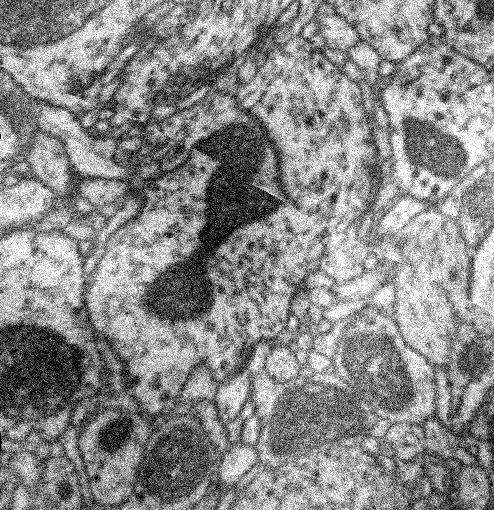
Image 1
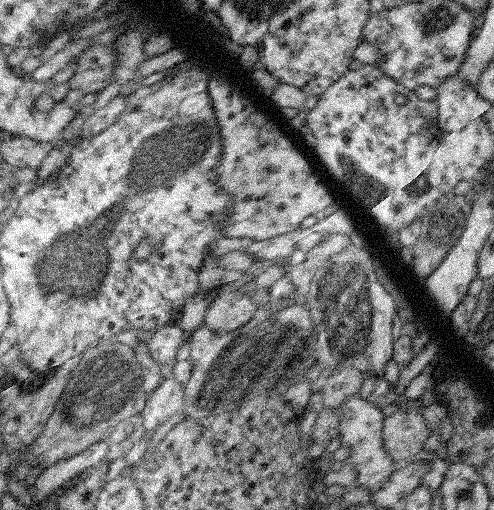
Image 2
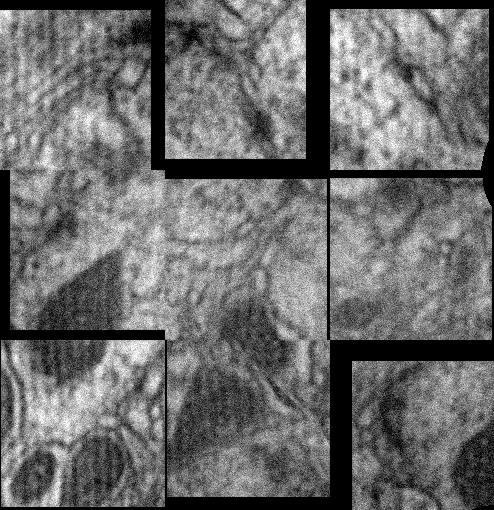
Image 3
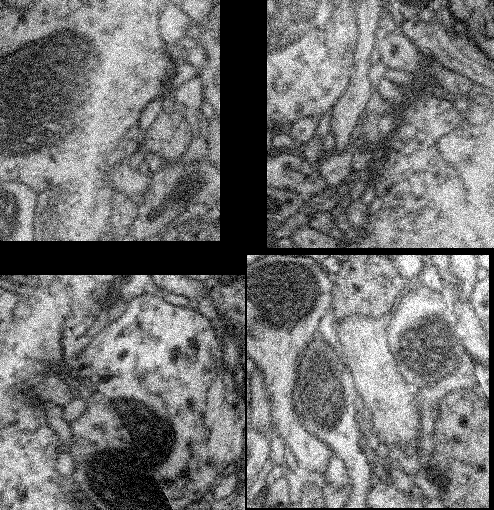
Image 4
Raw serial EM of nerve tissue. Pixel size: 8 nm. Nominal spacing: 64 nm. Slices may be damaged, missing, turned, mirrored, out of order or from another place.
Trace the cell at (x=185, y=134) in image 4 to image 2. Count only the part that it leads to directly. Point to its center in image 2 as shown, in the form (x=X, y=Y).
(x=231, y=311)

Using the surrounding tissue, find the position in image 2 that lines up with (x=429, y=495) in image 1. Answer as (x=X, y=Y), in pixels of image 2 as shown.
(x=347, y=443)

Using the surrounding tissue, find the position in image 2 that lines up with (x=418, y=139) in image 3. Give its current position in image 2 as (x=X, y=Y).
(x=479, y=167)

